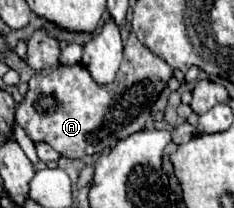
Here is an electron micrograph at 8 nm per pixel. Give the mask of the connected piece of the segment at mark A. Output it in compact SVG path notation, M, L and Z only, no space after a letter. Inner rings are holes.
M130 34L124 46L122 66L112 84L98 88L82 64L60 64L52 72L32 76L28 94L16 108L16 122L32 142L42 140L66 158L102 154L114 142L140 132L146 126L150 120L150 108L170 76L172 68Z

